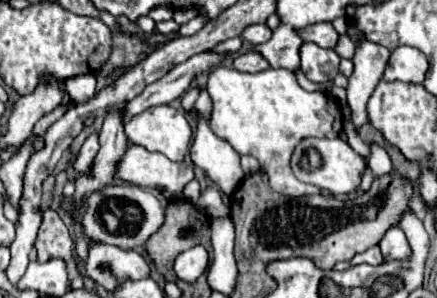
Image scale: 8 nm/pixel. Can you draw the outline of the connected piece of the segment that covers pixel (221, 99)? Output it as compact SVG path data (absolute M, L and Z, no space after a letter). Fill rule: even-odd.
M216 67L206 85L212 97L212 131L228 141L240 155L252 155L270 177L274 191L300 197L320 193L318 187L298 181L290 169L294 147L304 137L336 137L342 131L340 107L324 91L304 91L296 75L288 69L266 69L260 73L242 73L228 67Z

